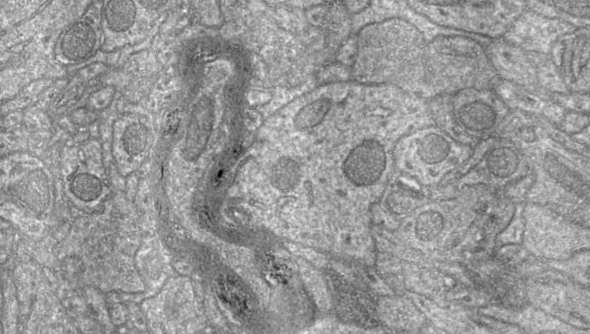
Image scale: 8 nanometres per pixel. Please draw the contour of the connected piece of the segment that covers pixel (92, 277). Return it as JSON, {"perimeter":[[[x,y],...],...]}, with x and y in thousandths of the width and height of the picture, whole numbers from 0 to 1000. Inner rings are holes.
{"perimeter":[[[190,566],[183,593],[164,620],[164,629],[122,662],[120,686],[100,746],[88,749],[95,763],[95,793],[88,808],[98,838],[93,880],[112,928],[119,919],[125,871],[134,862],[142,865],[154,856],[176,880],[185,874],[239,877],[246,868],[246,847],[236,823],[227,781],[242,707],[236,677],[236,647],[236,629],[225,602],[214,593],[212,572]]]}

